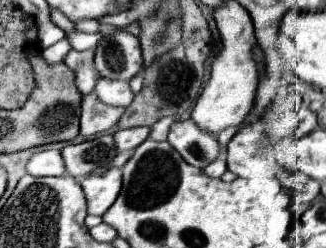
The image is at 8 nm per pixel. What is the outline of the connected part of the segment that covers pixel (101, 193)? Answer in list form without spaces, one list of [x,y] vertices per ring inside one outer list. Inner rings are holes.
[[[108,168],[104,174],[90,174],[80,182],[80,186],[88,202],[88,214],[102,216],[120,192],[122,168]]]

